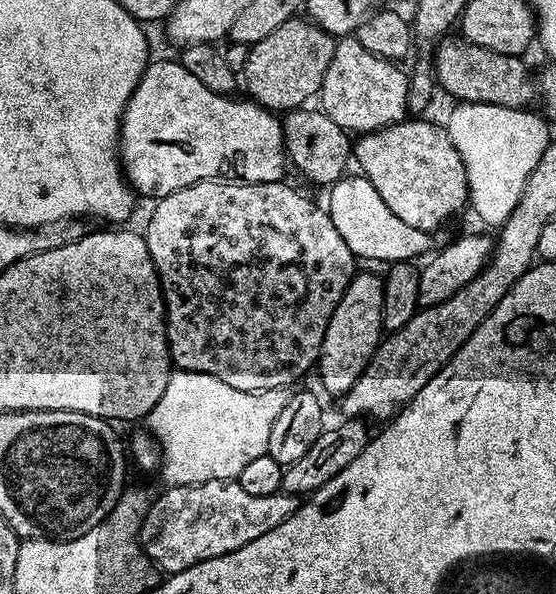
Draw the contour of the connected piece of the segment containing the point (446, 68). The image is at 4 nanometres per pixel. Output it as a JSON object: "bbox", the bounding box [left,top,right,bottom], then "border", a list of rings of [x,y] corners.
{"bbox":[432,35,536,110],"border":[[[460,35],[442,37],[432,53],[434,79],[441,92],[443,89],[458,103],[503,105],[505,109],[525,110],[535,104],[536,81],[524,62],[522,57],[505,57],[496,51],[476,47]]]}

